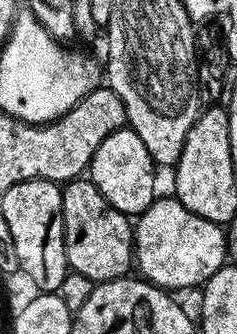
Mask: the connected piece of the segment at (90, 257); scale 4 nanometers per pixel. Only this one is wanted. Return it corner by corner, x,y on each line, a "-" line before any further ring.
85,175
64,182
61,198
65,250
70,270
87,275
87,279
94,283
130,276
135,269
134,222
116,210
104,198
99,187

